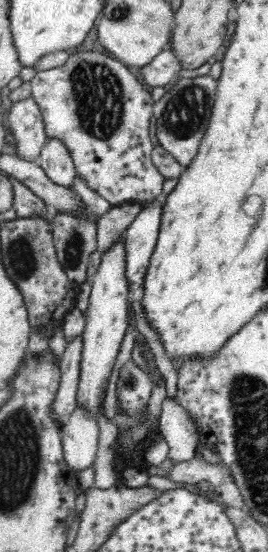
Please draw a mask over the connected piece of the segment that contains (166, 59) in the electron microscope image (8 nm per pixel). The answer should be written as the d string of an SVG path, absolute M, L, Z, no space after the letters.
M165 49L149 65L139 68L143 76L143 83L149 87L171 86L183 71L181 60L173 49Z

